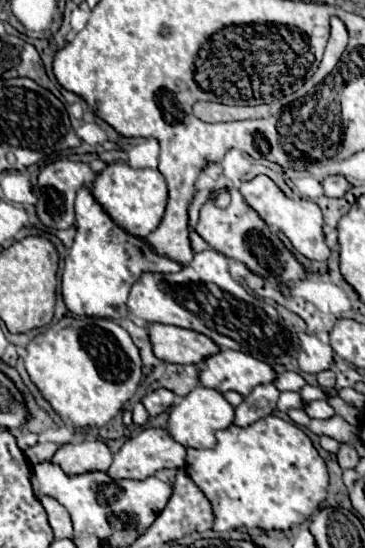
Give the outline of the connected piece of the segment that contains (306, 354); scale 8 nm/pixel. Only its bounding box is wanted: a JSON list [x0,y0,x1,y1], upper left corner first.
[297,333,333,373]

